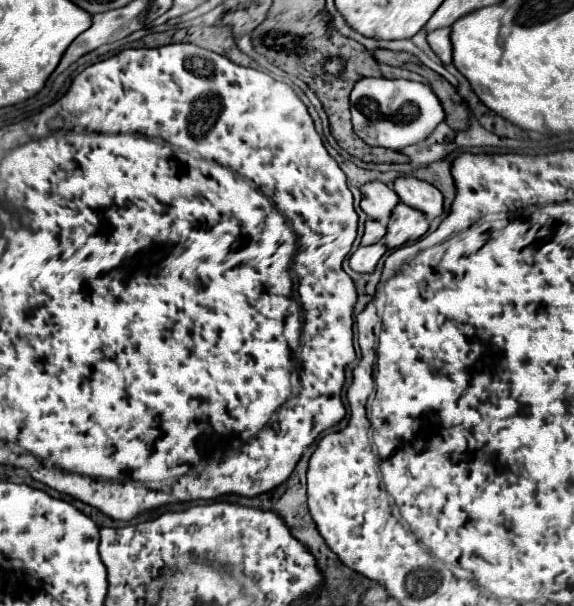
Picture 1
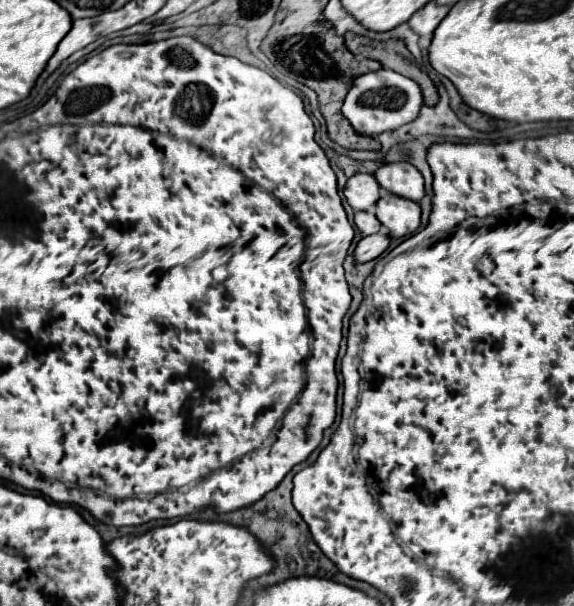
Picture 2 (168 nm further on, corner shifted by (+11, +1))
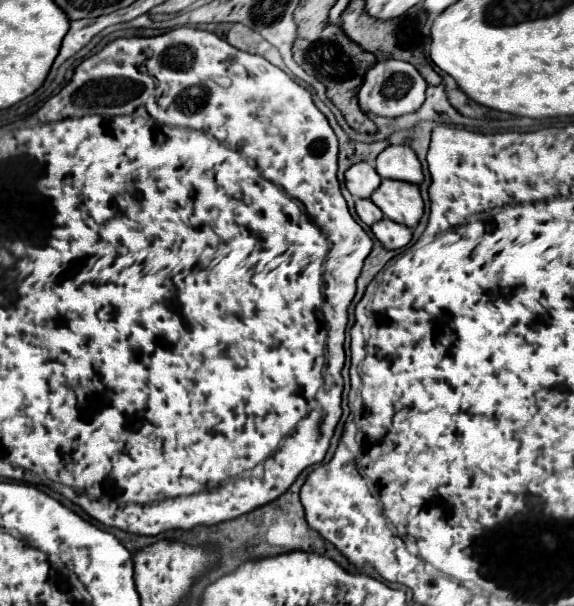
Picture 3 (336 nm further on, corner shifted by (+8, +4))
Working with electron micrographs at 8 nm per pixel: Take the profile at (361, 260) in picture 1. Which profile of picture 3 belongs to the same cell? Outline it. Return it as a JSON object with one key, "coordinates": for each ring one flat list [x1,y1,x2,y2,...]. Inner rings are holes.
{"coordinates":[[388,218,374,222,372,232,384,244,384,248,388,248,388,250,400,250,412,240,410,228,406,228,404,224,398,224,394,220,388,220]]}

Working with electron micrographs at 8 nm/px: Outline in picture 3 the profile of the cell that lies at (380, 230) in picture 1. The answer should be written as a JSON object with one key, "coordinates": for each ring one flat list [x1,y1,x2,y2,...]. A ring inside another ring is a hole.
{"coordinates":[[360,198,356,200,356,214,360,216,360,220,368,226,372,226,376,220,380,220,384,214,382,210,370,200,370,198]]}

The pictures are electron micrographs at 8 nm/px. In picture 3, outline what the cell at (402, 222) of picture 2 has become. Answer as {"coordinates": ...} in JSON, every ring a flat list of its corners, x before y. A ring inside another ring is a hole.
{"coordinates":[[382,180,370,196,372,202,384,212,386,218,396,220,408,228,416,228,424,212,418,184,402,180]]}

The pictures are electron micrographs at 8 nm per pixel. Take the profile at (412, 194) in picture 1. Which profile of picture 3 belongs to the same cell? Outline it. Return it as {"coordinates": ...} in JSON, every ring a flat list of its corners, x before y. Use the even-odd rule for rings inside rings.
{"coordinates":[[406,144,388,146,384,152,380,152,376,158,376,172,382,178,404,180,412,184,420,184,424,178,416,152]]}

